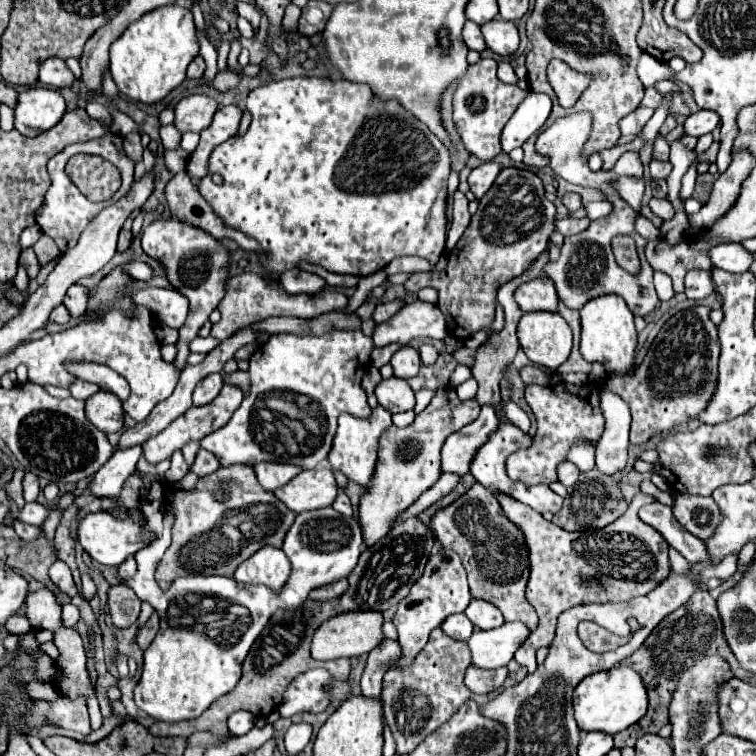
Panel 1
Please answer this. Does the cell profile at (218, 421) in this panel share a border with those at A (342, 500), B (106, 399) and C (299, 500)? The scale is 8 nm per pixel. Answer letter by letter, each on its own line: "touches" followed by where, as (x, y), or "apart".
A: apart
B: apart
C: apart

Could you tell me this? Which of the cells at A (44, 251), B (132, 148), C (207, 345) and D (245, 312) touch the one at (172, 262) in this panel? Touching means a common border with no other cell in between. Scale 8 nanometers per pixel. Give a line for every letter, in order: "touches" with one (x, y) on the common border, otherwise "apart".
A: apart
B: apart
C: touches (191, 341)
D: touches (224, 292)

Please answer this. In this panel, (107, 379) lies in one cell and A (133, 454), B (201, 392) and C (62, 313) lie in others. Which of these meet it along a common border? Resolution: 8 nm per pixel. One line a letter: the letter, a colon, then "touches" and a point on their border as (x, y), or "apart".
A: apart
B: apart
C: apart

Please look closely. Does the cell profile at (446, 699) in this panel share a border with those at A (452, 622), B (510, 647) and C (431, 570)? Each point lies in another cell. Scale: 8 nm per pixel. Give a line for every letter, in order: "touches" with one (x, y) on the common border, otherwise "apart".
A: touches (450, 636)
B: touches (469, 652)
C: touches (417, 653)

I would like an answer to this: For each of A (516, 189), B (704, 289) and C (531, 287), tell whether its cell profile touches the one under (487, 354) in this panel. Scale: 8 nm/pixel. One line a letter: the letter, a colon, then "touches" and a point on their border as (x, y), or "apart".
A: touches (505, 283)
B: apart
C: touches (517, 288)

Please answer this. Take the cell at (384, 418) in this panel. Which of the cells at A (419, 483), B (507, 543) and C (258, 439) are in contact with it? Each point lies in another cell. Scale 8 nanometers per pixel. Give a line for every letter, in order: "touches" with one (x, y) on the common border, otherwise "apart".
A: touches (377, 455)
B: apart
C: touches (337, 427)

